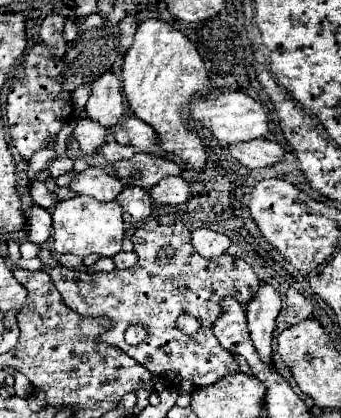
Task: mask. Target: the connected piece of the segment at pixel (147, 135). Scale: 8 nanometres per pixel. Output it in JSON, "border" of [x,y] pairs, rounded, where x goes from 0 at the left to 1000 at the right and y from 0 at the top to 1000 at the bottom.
{"border":[[[384,278],[372,282],[361,297],[343,297],[331,311],[331,330],[343,344],[367,344],[367,349],[390,349],[408,364],[431,359],[437,349],[460,344],[460,325],[449,316],[449,306],[437,297],[425,297],[419,287]]]}

